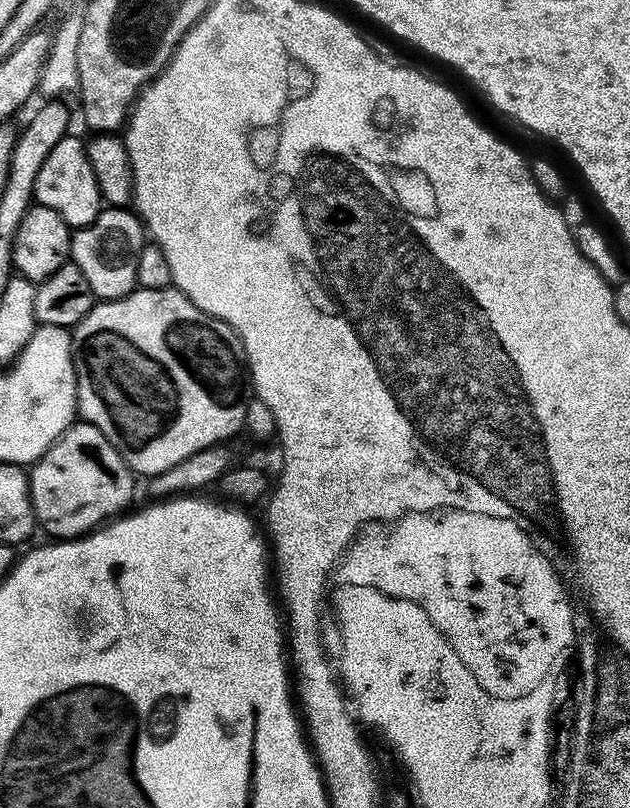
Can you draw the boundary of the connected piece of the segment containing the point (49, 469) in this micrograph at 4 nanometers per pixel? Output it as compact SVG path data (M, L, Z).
M73 422L28 472L28 489L37 525L52 535L49 537L61 540L86 536L121 515L129 507L136 483L137 477L110 438L98 426L83 422Z

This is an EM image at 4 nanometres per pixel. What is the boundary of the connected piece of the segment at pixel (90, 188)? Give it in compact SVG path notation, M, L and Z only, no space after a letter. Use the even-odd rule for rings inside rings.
M69 134L62 138L62 142L58 142L58 146L54 146L54 150L50 150L46 162L42 162L42 170L38 170L34 200L36 204L50 210L58 210L58 214L62 214L62 218L73 230L85 228L94 222L102 210L102 201L83 139L80 141L75 134Z

